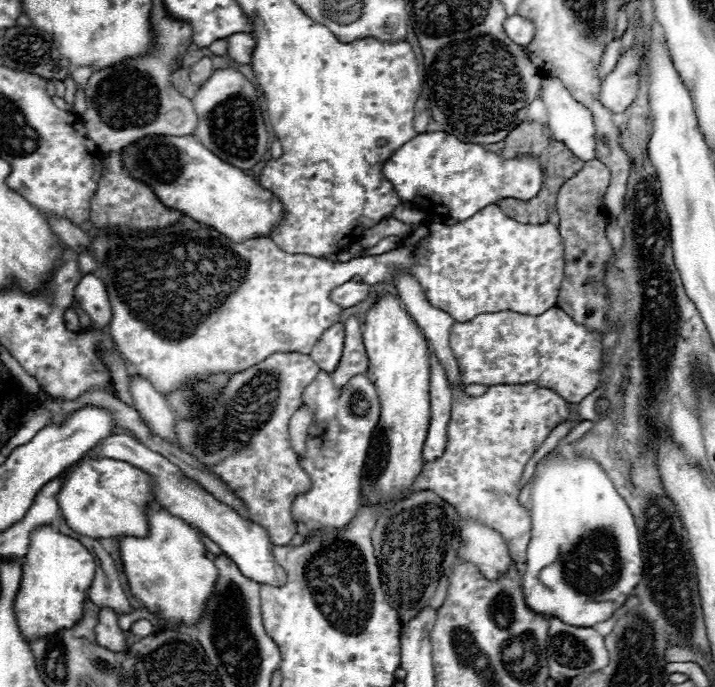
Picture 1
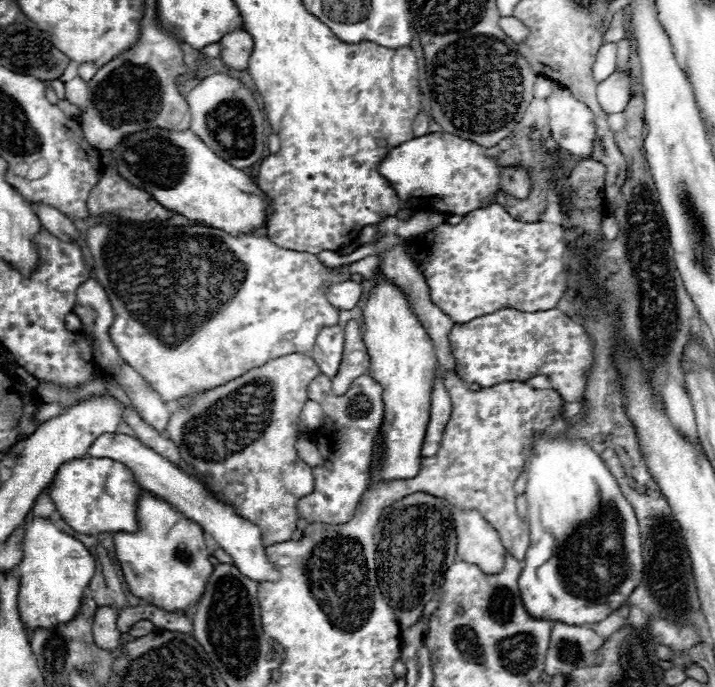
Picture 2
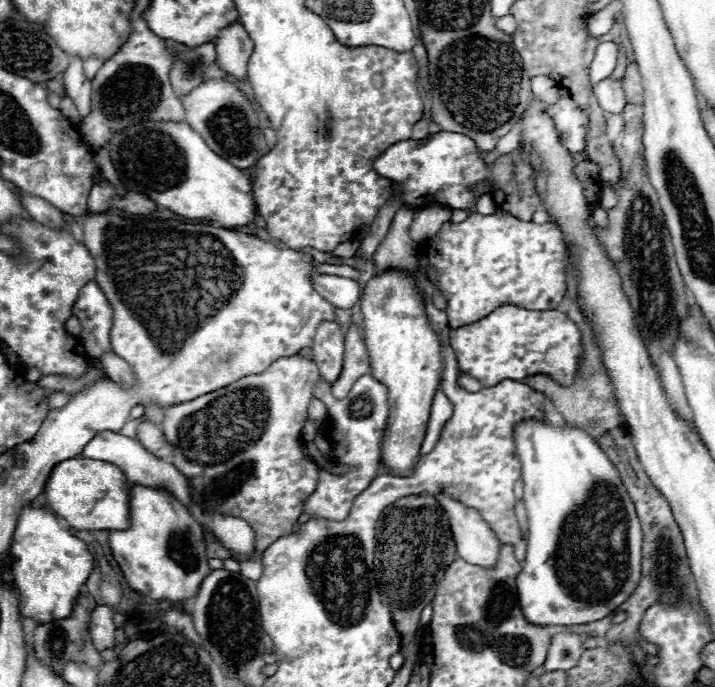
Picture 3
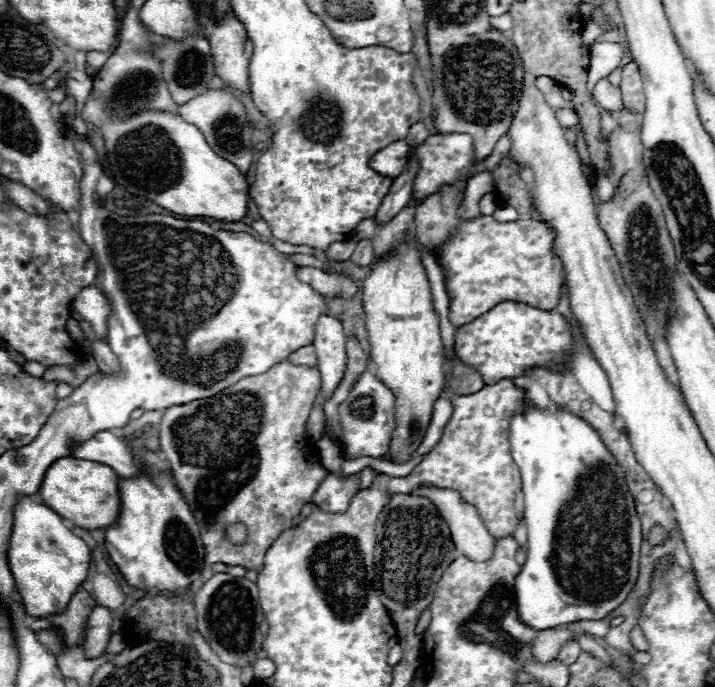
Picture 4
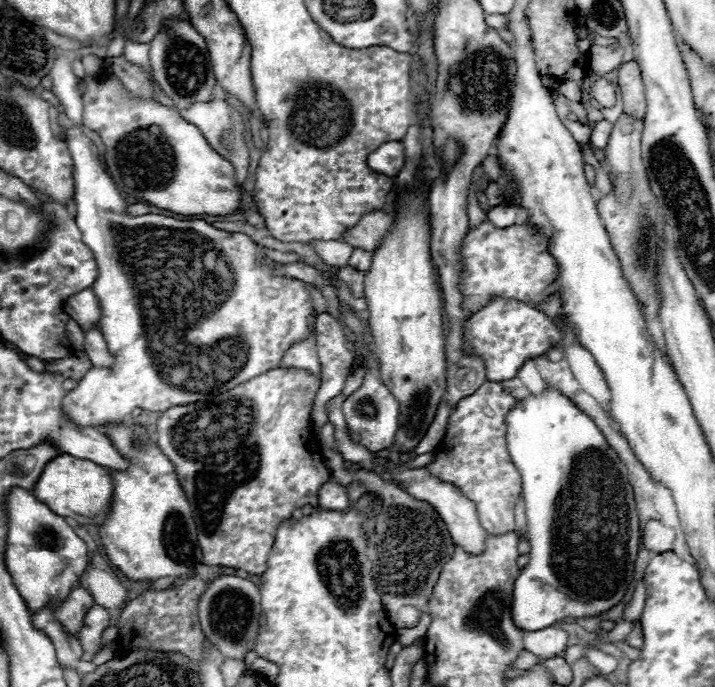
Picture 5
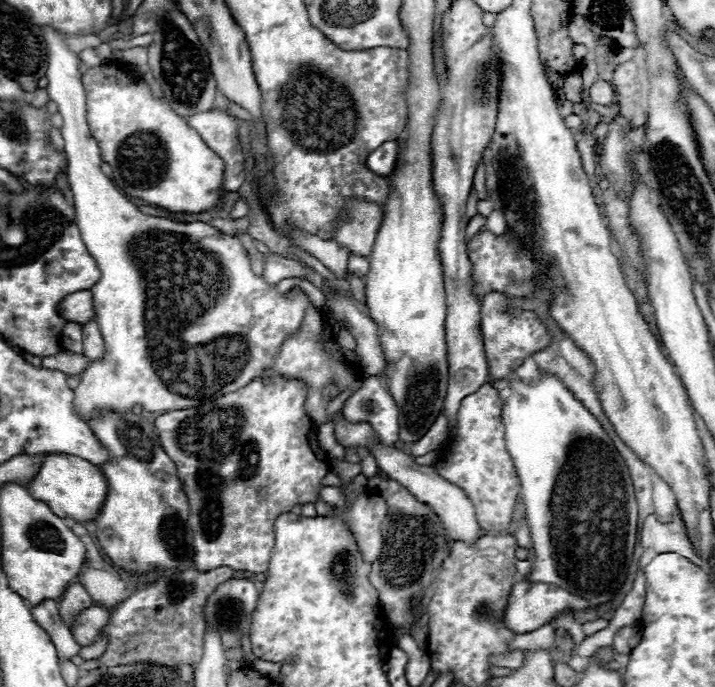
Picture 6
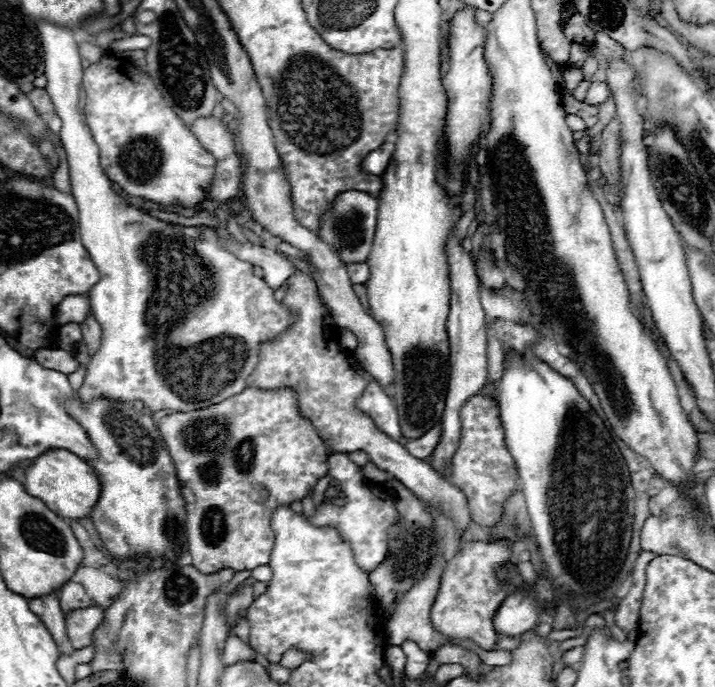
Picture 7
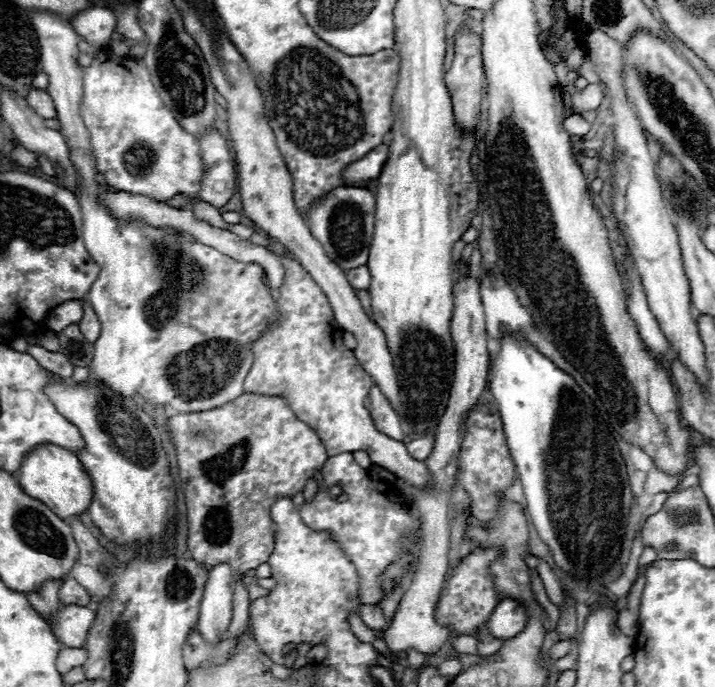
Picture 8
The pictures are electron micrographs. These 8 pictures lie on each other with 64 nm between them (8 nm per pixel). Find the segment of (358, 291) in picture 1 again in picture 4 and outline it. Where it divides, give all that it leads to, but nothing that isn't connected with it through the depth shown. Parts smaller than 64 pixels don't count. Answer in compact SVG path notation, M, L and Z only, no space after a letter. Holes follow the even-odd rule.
M298 266L296 272L302 282L310 284L322 296L338 296L338 298L350 300L356 294L356 284L338 274L328 274L312 266Z

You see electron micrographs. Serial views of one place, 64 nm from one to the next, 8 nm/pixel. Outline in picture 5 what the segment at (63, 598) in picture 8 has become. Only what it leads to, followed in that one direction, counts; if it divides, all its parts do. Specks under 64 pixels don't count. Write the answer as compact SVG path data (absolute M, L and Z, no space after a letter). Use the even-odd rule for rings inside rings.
M74 588L56 610L56 618L70 634L76 634L82 628L82 618L90 606L94 606L92 596L84 588Z

